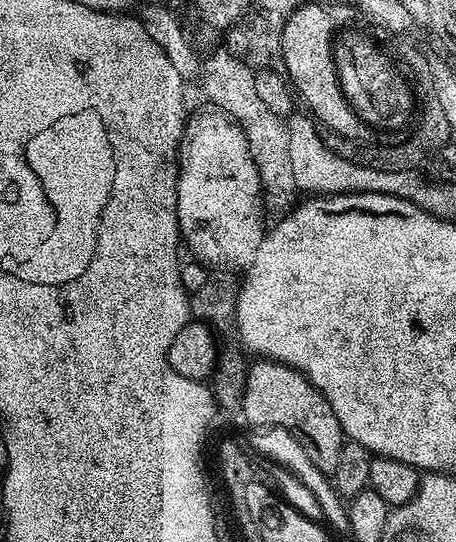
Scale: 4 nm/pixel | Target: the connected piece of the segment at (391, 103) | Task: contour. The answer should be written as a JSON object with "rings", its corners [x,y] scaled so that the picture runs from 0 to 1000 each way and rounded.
{"rings":[[[763,50],[739,66],[728,100],[741,146],[772,203],[818,240],[877,238],[904,208],[906,159],[888,148],[849,96],[789,54]]]}

